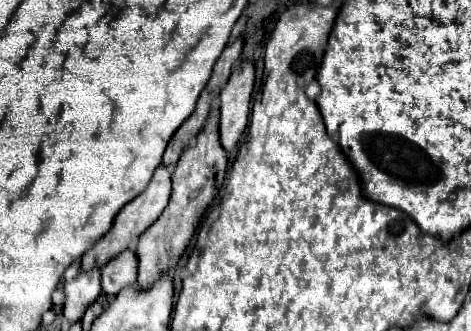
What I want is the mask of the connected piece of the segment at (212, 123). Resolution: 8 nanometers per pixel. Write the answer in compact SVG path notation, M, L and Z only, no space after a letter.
M214 107L206 119L206 125L196 137L196 143L188 147L176 163L176 169L172 175L172 197L170 197L168 207L158 217L158 221L154 221L140 235L140 241L136 247L136 255L138 255L138 283L136 285L140 289L148 289L156 281L156 277L160 277L162 271L172 271L176 267L180 255L184 253L184 249L188 247L194 235L196 225L200 223L200 217L212 205L216 191L220 191L224 185L228 157L220 143L218 123L220 123L220 111L218 107Z

